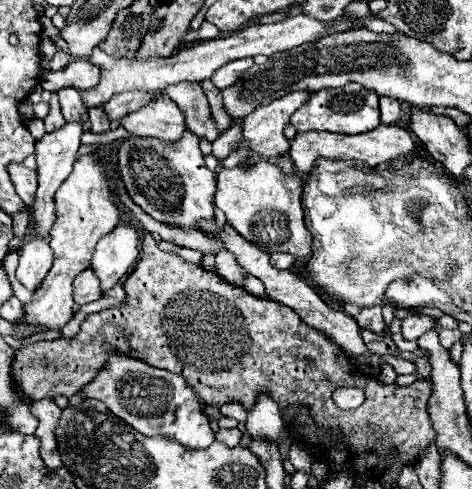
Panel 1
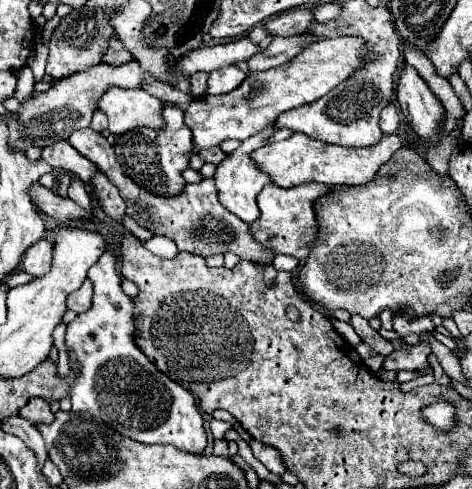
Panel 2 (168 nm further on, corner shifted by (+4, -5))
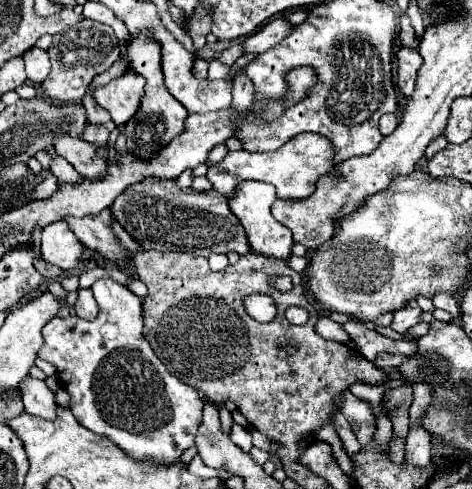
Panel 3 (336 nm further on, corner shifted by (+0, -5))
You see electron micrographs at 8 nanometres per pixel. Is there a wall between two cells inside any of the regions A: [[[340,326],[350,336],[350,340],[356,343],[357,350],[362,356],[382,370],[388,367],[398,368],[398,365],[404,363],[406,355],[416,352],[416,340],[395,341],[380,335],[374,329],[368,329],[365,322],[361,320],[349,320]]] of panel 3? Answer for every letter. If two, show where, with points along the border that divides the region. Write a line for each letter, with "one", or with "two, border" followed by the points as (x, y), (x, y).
A: two, border (405, 355), (403, 353), (380, 352), (373, 361)

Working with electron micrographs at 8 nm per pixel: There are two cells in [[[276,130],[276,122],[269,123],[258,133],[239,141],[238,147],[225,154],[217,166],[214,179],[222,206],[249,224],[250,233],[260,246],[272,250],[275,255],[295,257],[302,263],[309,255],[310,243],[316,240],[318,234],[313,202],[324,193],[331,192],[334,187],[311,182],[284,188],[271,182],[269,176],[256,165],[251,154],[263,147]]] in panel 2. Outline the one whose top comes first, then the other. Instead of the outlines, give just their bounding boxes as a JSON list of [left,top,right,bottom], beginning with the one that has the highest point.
[[214,122,277,224],[249,183,334,263]]

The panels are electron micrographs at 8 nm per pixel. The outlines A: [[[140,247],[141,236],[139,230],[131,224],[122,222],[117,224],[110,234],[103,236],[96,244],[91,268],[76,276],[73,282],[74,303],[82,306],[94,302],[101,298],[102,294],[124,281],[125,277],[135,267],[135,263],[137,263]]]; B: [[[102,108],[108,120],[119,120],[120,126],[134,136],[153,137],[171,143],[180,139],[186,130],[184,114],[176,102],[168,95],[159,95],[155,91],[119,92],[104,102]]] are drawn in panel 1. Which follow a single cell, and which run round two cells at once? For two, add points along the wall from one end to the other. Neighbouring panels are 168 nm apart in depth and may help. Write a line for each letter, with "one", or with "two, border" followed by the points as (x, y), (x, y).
A: two, border (90, 269), (99, 279), (101, 294)
B: two, border (156, 92), (151, 99), (134, 111), (124, 115), (119, 121)

